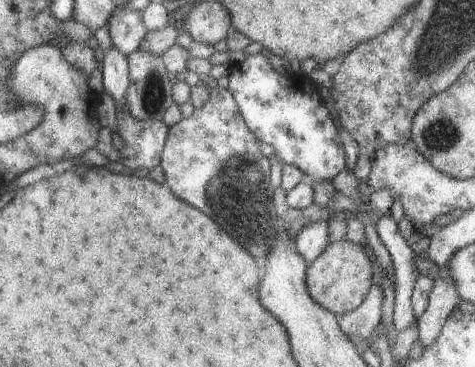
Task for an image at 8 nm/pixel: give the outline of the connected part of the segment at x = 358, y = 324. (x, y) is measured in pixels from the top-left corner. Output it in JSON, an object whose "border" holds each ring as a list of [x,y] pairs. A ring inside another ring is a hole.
{"border":[[[371,284],[362,303],[338,319],[339,331],[347,336],[353,345],[367,339],[380,321],[381,301],[383,301],[383,291],[379,285]]]}

